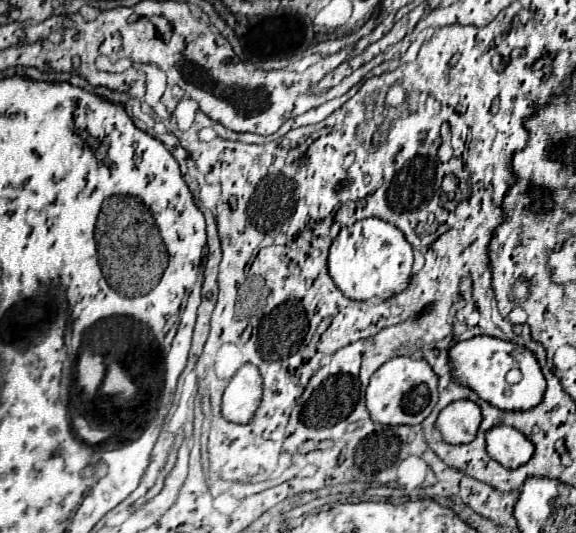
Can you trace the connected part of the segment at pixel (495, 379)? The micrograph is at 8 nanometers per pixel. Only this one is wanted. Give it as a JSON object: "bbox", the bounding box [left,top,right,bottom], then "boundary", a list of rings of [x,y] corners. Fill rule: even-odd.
{"bbox":[449,336,547,410],"boundary":[[[475,336],[465,342],[457,342],[449,350],[449,356],[453,360],[453,378],[459,384],[469,386],[479,394],[479,398],[501,410],[533,410],[543,400],[547,380],[541,372],[541,366],[533,352],[525,350],[515,342],[499,340],[493,336]],[[509,370],[521,370],[523,378],[517,384],[509,384],[507,382]]]}

